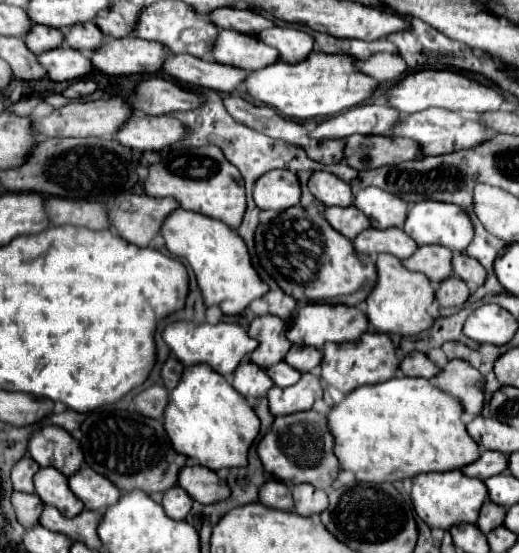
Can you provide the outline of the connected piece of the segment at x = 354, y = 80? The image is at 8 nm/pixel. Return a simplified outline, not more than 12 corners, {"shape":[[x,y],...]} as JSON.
{"shape":[[349,53],[251,71],[245,89],[283,117],[331,117],[379,81]]}

